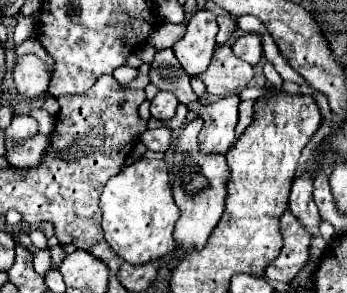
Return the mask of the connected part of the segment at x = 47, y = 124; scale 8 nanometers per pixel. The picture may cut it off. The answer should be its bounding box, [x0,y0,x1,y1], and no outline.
[29,108,55,135]

